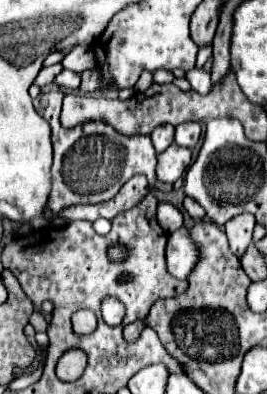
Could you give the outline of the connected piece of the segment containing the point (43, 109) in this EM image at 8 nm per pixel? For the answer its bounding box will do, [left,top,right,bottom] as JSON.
[33,92,173,214]

